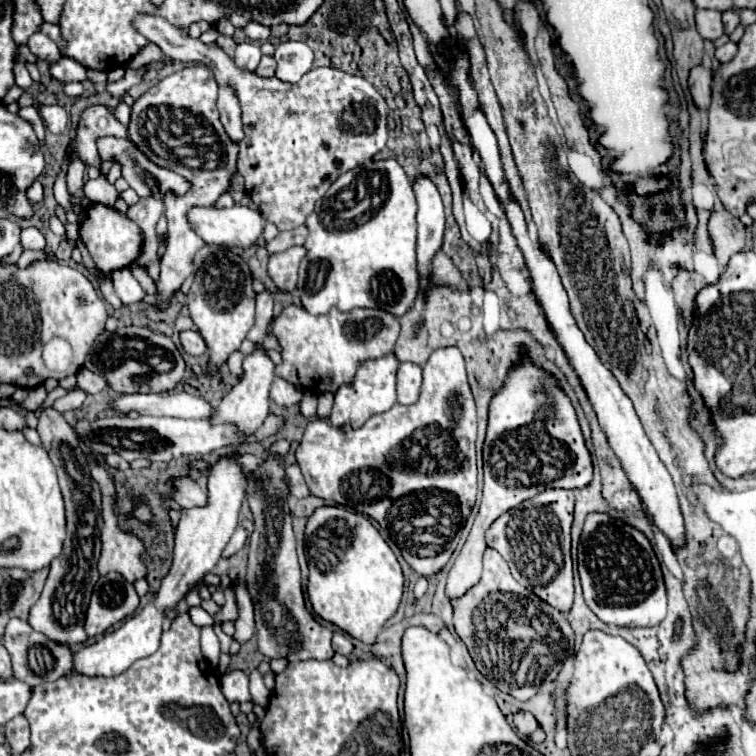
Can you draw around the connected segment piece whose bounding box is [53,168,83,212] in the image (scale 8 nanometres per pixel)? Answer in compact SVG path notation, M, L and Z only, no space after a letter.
M61 168L61 171L57 175L53 187L53 193L56 202L63 207L65 212L68 211L82 212L83 209L81 207L73 206L73 204L71 204L70 195L67 190L66 177L67 177L67 169Z

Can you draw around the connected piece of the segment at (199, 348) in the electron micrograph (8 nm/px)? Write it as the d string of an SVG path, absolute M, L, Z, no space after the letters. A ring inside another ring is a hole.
M181 332L181 346L191 356L201 356L207 350L205 340L199 332Z

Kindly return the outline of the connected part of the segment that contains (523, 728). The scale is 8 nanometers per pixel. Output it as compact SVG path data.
M526 711L516 713L513 717L513 722L518 732L526 737L529 737L539 727L533 714Z

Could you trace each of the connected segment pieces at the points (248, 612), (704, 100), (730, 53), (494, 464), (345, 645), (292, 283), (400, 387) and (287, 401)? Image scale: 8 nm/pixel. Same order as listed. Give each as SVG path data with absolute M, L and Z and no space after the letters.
M235 584L235 592L237 592L237 604L239 604L239 618L235 622L235 634L233 634L233 638L243 644L243 642L247 642L255 634L253 602L251 602L251 596L249 596L249 592L247 592L245 586L237 586Z
M697 66L691 70L689 76L689 92L693 98L693 104L699 110L707 110L711 104L711 70L705 70L703 66Z
M727 42L725 46L721 46L721 48L715 50L715 58L717 58L719 64L725 64L725 62L729 62L735 56L735 52L737 52L737 44Z
M525 354L507 372L505 384L489 404L489 424L483 444L485 486L479 514L469 538L449 570L445 594L449 600L461 598L481 580L481 556L485 552L483 534L503 512L537 496L545 488L583 488L593 480L591 454L585 446L577 412L557 378L529 360Z
M333 632L333 650L337 654L349 656L351 650L353 650L353 644L351 644L351 640L343 632Z
M291 246L283 252L269 256L269 276L281 290L293 292L297 286L297 268L303 256L307 254L305 246Z
M403 362L397 370L397 402L399 404L415 404L419 398L421 386L421 366Z
M275 378L273 380L273 386L271 386L271 400L279 406L293 406L297 402L301 402L303 398L303 392L293 386L291 382L283 380L283 378Z

